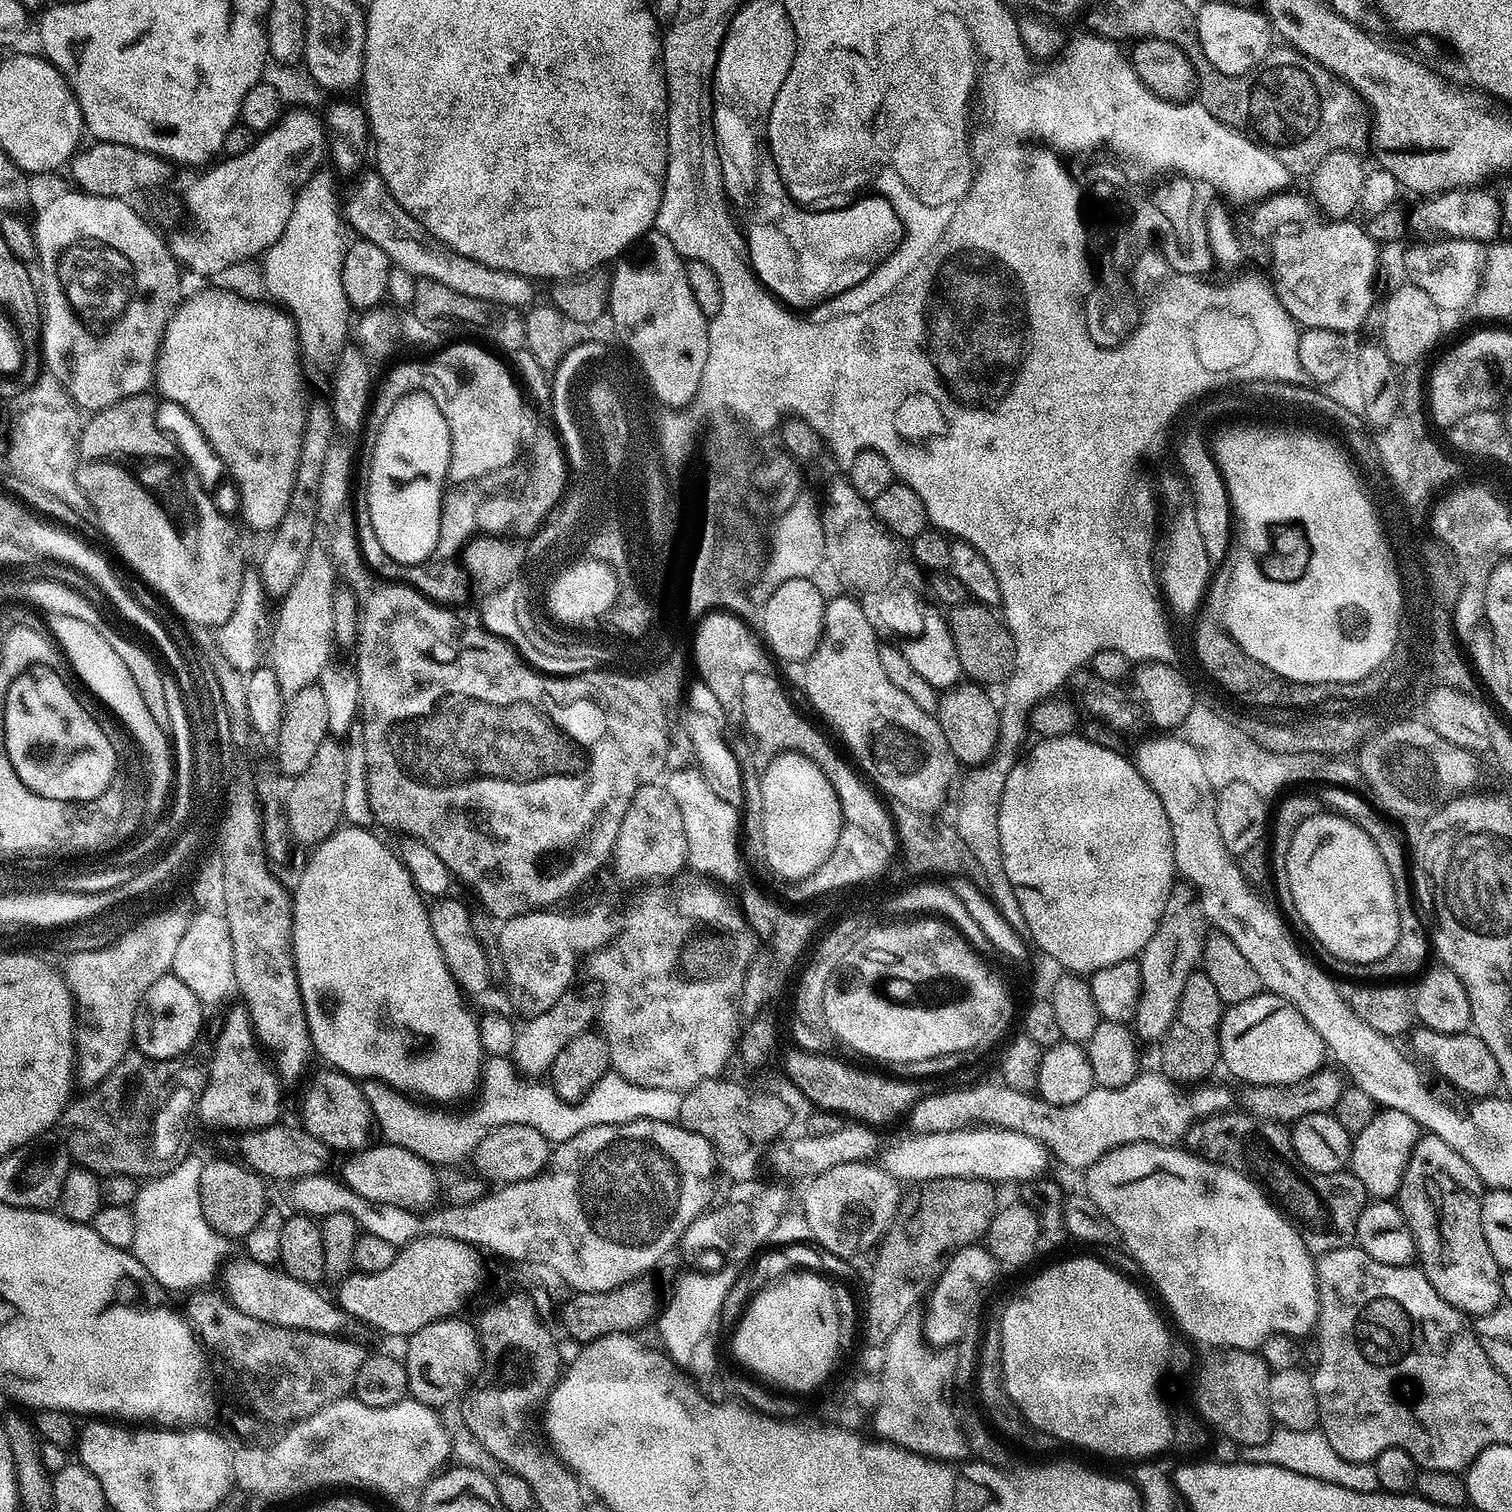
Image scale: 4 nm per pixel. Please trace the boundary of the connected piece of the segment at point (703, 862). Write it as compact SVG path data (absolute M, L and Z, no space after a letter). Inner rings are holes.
M694 770L694 772L676 772L672 776L672 781L667 781L666 787L669 792L672 793L672 797L674 798L674 802L678 802L678 811L682 813L682 822L684 823L684 829L686 830L686 846L688 847L688 862L687 867L689 869L693 868L693 873L699 874L704 878L711 878L716 882L724 882L720 880L736 880L740 876L740 866L742 868L742 844L741 844L741 836L742 836L742 816L738 811L737 805L731 804L730 802L723 801L722 798L718 796L711 789L710 782L707 781L707 778L704 777L704 774L700 770Z

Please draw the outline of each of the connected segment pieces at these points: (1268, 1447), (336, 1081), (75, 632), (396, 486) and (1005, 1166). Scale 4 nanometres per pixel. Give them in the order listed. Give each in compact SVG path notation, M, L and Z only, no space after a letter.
M1277 1427L1265 1444L1245 1447L1242 1456L1248 1462L1282 1466L1286 1470L1294 1470L1294 1474L1302 1474L1306 1478L1318 1478L1318 1482L1330 1482L1334 1486L1342 1486L1358 1494L1381 1491L1375 1463L1363 1464L1342 1458L1342 1454L1336 1453L1334 1446L1326 1442L1324 1433L1319 1430L1290 1430Z
M324 1070L312 1080L304 1092L304 1105L300 1108L302 1127L314 1138L318 1138L329 1150L336 1148L343 1154L355 1154L367 1147L374 1136L372 1111L364 1097L364 1089L353 1077L343 1072Z
M49 615L46 621L49 628L47 631L59 650L66 655L71 671L77 677L80 675L81 682L88 687L87 691L91 695L112 705L117 721L140 747L140 752L144 755L143 775L146 777L147 799L167 801L174 788L174 757L170 737L167 731L154 722L153 715L150 714L137 689L133 675L126 668L126 663L114 654L113 647L98 634L97 629L89 623L82 622L81 618Z
M421 391L405 394L382 423L376 439L371 441L372 457L368 460L368 485L363 489L370 506L370 526L382 542L382 550L399 564L421 564L435 549L439 534L441 497L447 479L450 460L450 436L443 413L434 399Z
M969 1126L953 1132L938 1134L912 1134L909 1140L892 1144L878 1156L879 1163L901 1182L919 1182L934 1178L970 1178L997 1182L996 1180L1034 1180L1045 1175L1044 1167L1050 1153L1042 1142L1021 1132L991 1126Z

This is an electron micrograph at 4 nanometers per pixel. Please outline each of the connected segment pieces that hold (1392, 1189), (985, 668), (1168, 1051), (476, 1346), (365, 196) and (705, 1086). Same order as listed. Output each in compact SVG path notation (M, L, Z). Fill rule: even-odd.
M1380 1108L1376 1117L1366 1126L1366 1130L1355 1133L1352 1141L1350 1171L1362 1182L1369 1197L1386 1200L1395 1197L1400 1190L1400 1183L1406 1174L1406 1166L1410 1162L1410 1154L1420 1140L1422 1129L1410 1114L1402 1114L1402 1110Z
M977 602L957 604L949 612L952 613L947 613L946 619L954 638L954 650L958 650L961 673L981 686L1000 686L1007 682L1016 669L1016 651L1014 638L1003 619L991 607Z
M1202 970L1192 972L1186 980L1174 1022L1162 1038L1161 1073L1176 1084L1206 1077L1220 1062L1220 1022L1224 1005L1218 998L1214 984Z
M461 1318L435 1320L407 1337L408 1349L402 1352L408 1375L408 1396L437 1410L452 1399L463 1397L473 1387L480 1364L485 1363L480 1346L480 1333Z
M378 174L371 175L353 192L348 204L346 200L346 220L357 237L374 242L374 246L386 250L395 267L406 270L417 278L442 282L442 286L454 290L454 294L466 294L466 298L482 298L486 302L510 306L517 310L527 309L533 303L531 300L536 296L537 285L529 277L497 268L487 268L482 262L474 262L450 250L450 246L429 234L393 198L382 177Z
M724 1079L704 1080L688 1090L690 1100L683 1100L678 1121L681 1128L706 1138L706 1142L710 1142L721 1157L740 1156L755 1144L771 1145L788 1132L792 1112L782 1097L763 1096L760 1092L751 1092L732 1080Z

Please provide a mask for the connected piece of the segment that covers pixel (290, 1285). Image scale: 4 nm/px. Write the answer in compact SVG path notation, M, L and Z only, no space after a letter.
M240 1254L237 1260L231 1260L222 1268L222 1292L228 1303L242 1310L242 1314L258 1318L263 1324L273 1324L279 1328L305 1328L307 1332L327 1336L341 1333L344 1330L342 1328L350 1323L348 1313L338 1306L335 1299L327 1300L317 1285L298 1282L298 1278L290 1278L290 1274L279 1267L254 1262L244 1254Z

